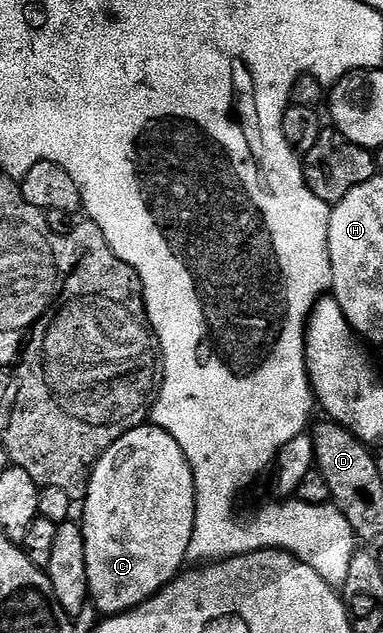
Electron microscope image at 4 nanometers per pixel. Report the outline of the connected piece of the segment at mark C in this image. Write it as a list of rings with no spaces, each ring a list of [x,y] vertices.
[[[144,425],[135,427],[129,433],[125,433],[125,437],[118,439],[95,463],[95,467],[91,471],[91,480],[87,486],[87,498],[82,500],[81,507],[83,507],[81,528],[84,539],[89,599],[93,607],[95,603],[96,609],[101,613],[100,616],[120,615],[122,611],[131,611],[134,607],[140,607],[146,599],[154,597],[162,587],[166,587],[184,570],[185,564],[188,562],[187,550],[189,549],[189,541],[193,537],[193,525],[195,524],[195,482],[185,453],[177,445],[177,441],[173,441],[173,437],[169,437],[167,431],[162,431],[160,427],[154,425]]]

